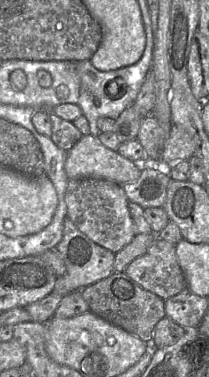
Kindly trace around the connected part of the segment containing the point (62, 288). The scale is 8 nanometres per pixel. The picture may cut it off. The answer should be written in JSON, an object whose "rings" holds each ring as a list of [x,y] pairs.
{"rings":[[[68,216],[64,219],[63,237],[55,249],[65,262],[66,272],[57,277],[51,293],[64,297],[74,291],[80,291],[114,273],[116,254],[89,239],[76,227]]]}

